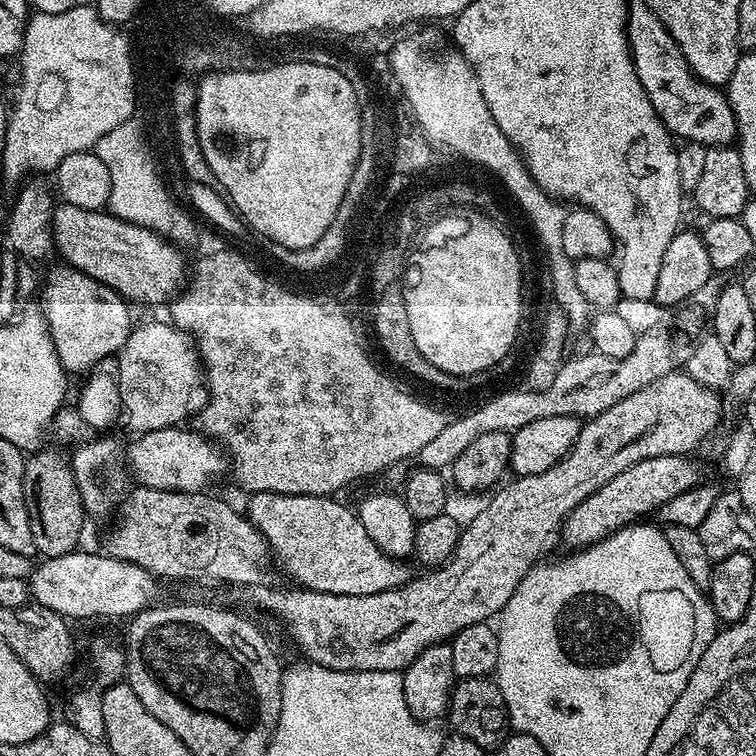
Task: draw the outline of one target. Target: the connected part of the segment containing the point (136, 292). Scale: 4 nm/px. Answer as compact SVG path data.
M60 202L55 205L52 214L52 239L55 251L65 256L71 267L84 272L92 280L102 282L113 288L129 301L141 300L144 304L160 304L171 301L185 287L186 268L184 272L184 256L179 247L166 236L159 236L146 226L138 226L134 222L126 222L112 215L111 211L83 209L80 206Z

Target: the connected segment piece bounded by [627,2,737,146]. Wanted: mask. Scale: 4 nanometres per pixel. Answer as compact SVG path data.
M642 2L628 4L628 47L632 50L632 61L636 67L638 78L642 82L645 92L656 107L656 113L664 121L664 127L668 129L673 137L681 141L705 146L728 146L737 139L736 115L727 95L717 85L708 84L700 80L692 73L692 68L686 62L682 50L674 42L674 38L664 29L664 24L655 14Z

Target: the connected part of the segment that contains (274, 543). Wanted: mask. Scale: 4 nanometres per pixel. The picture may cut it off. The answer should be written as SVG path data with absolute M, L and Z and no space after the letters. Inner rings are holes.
M254 492L247 497L246 515L250 523L260 532L267 542L271 555L286 564L287 570L309 592L329 592L335 596L365 596L378 594L388 588L399 588L408 583L407 563L390 558L366 534L359 515L344 504L339 504L332 496L299 496L281 492Z

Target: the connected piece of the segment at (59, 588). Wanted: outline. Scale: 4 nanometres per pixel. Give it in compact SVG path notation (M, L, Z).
M77 550L71 552L70 554L62 554L61 556L50 556L41 559L39 563L35 565L32 569L32 574L30 577L30 596L33 601L41 608L49 608L54 610L59 616L65 618L73 618L72 616L77 616L80 620L88 620L91 616L124 616L123 618L131 618L136 615L137 612L143 612L145 608L149 607L153 603L152 600L156 596L156 582L158 582L157 577L153 573L147 572L142 566L137 564L131 564L125 560L116 560L113 556L107 554L101 554L99 556L96 552L84 552L85 550Z

